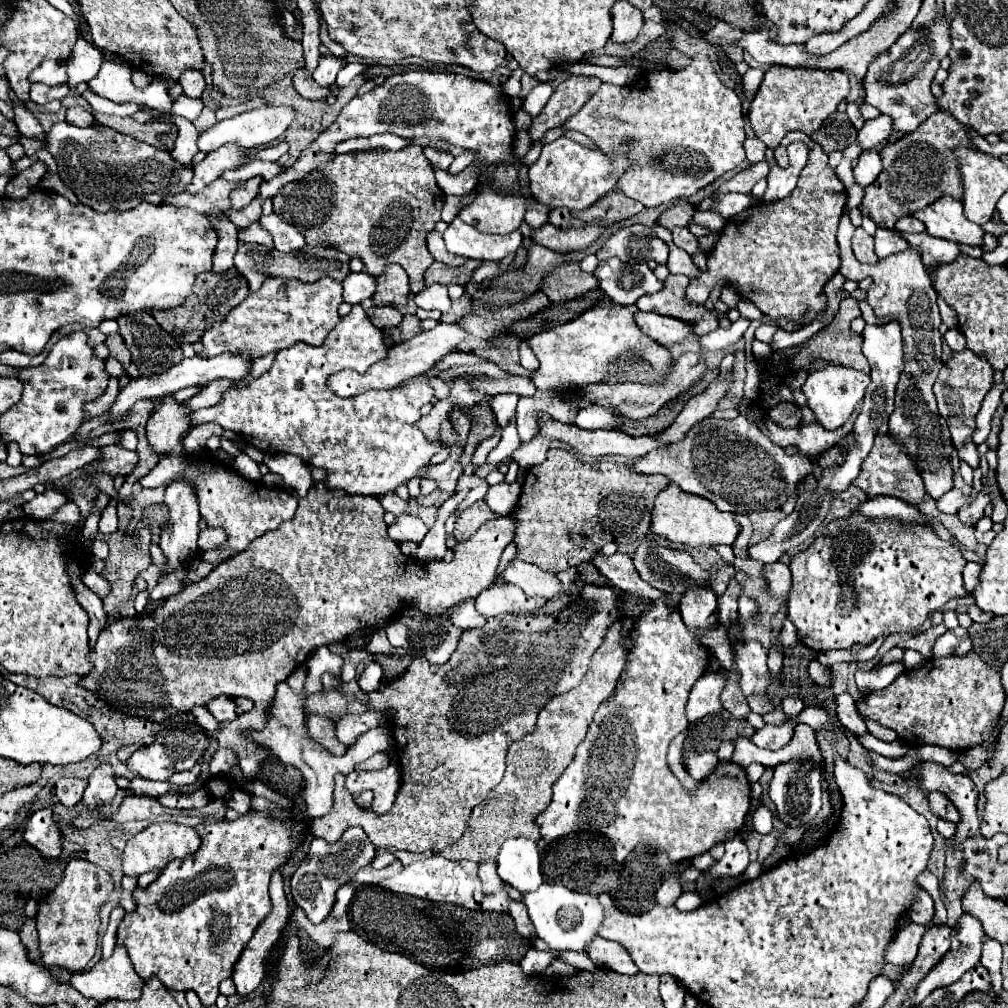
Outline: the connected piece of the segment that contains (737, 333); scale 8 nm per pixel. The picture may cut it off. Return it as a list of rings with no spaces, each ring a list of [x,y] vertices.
[[[740,318],[740,320],[732,322],[732,326],[730,326],[728,330],[716,328],[714,332],[710,332],[710,334],[706,334],[706,336],[700,338],[702,348],[704,348],[704,350],[718,350],[718,348],[724,348],[724,346],[736,342],[738,338],[742,338],[742,334],[746,332],[748,326],[750,326],[750,322],[744,320],[744,318]]]

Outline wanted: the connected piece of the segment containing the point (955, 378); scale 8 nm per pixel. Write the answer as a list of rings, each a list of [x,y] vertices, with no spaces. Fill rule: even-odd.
[[[968,348],[960,352],[952,352],[950,360],[942,366],[938,380],[934,384],[934,394],[938,402],[938,412],[948,422],[956,450],[962,450],[966,440],[974,436],[976,414],[992,384],[994,384],[994,368],[990,368],[990,362],[986,360],[986,356],[978,356]]]

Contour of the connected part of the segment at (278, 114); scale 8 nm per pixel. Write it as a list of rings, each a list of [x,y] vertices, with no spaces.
[[[264,106],[264,108],[252,110],[252,112],[244,112],[244,114],[238,114],[236,118],[218,122],[214,128],[200,134],[198,148],[202,152],[214,152],[214,150],[218,150],[220,146],[224,146],[228,142],[236,142],[242,148],[268,144],[268,142],[280,138],[288,130],[288,126],[294,122],[294,118],[296,118],[296,110],[292,106]]]

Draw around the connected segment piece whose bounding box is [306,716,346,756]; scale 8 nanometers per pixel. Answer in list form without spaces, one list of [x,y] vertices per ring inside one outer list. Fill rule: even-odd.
[[[306,716],[306,726],[308,726],[308,734],[332,754],[340,756],[346,752],[346,746],[336,740],[334,724],[328,716]]]

